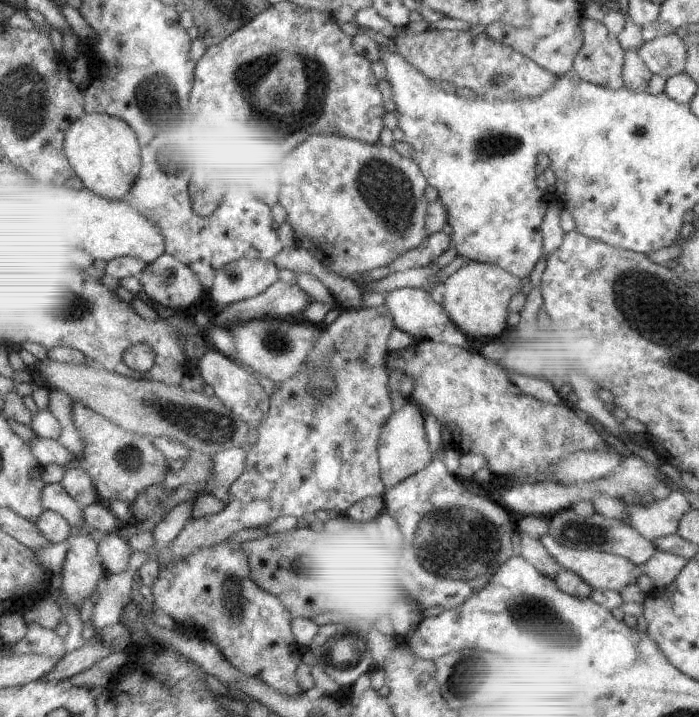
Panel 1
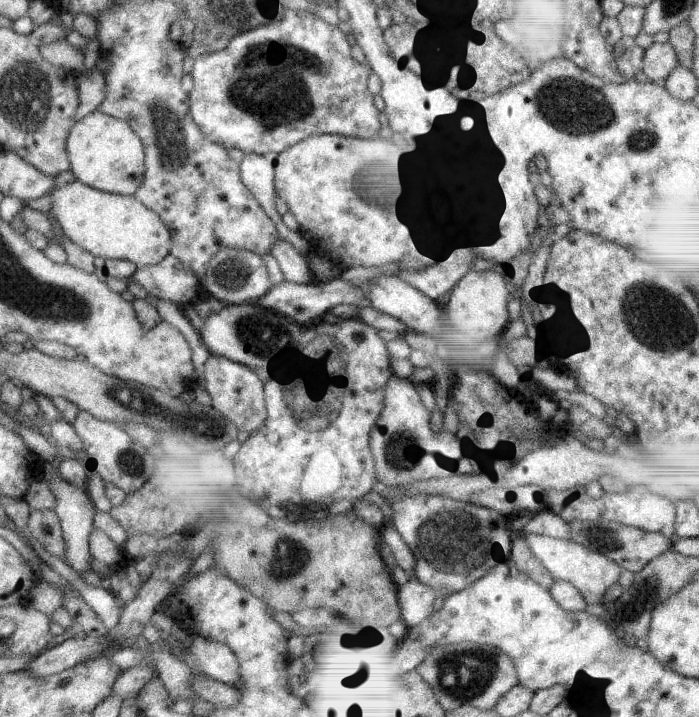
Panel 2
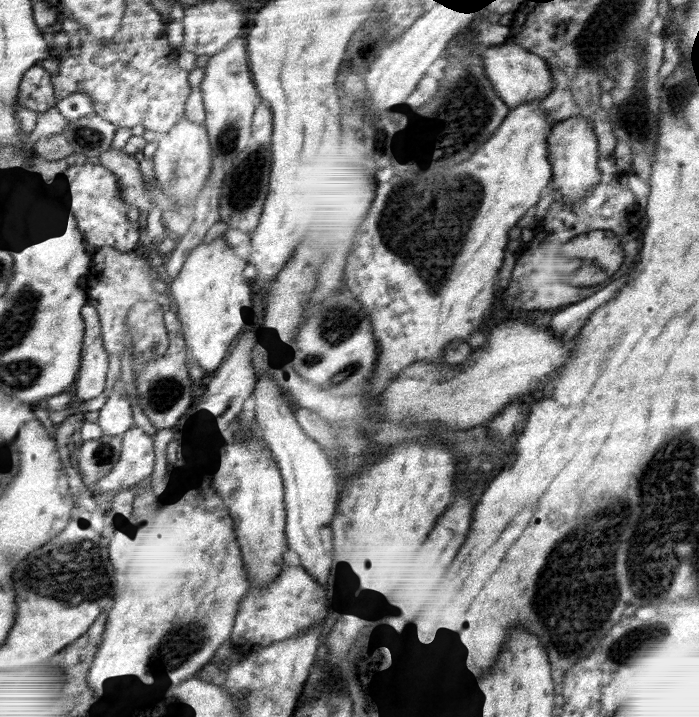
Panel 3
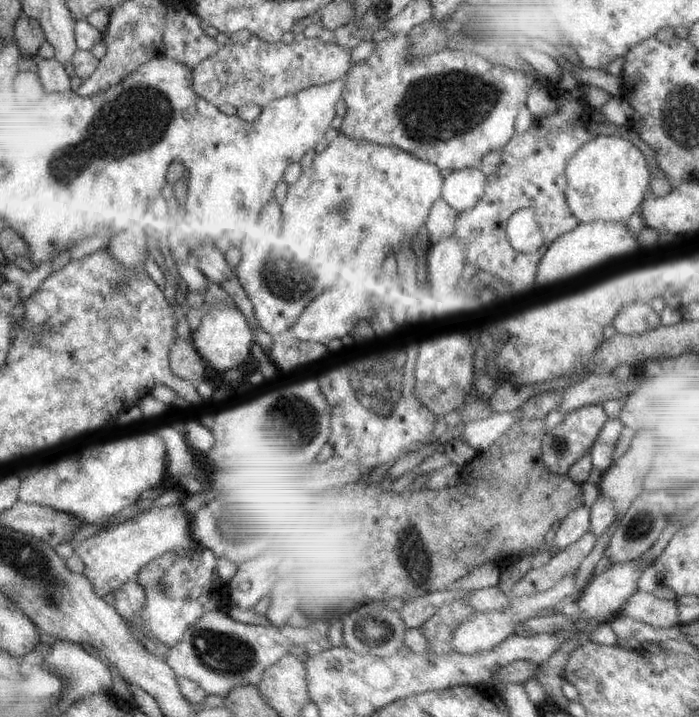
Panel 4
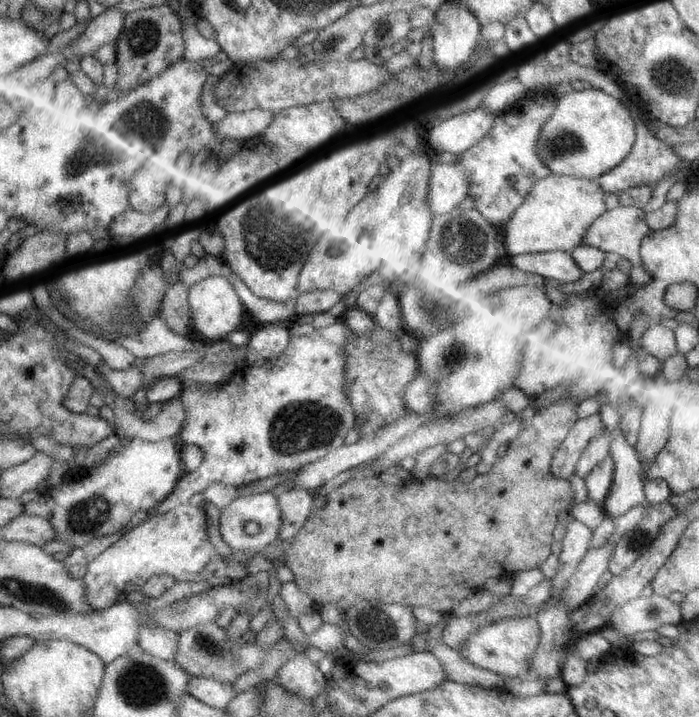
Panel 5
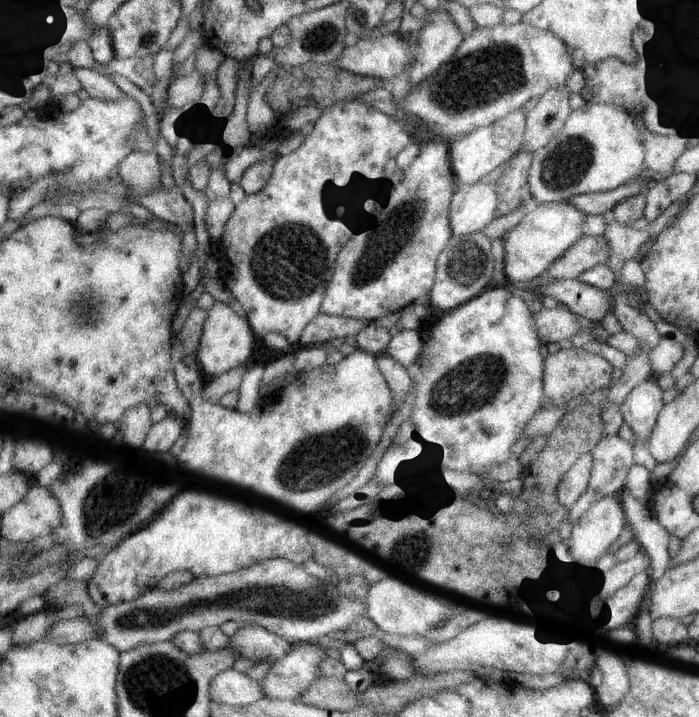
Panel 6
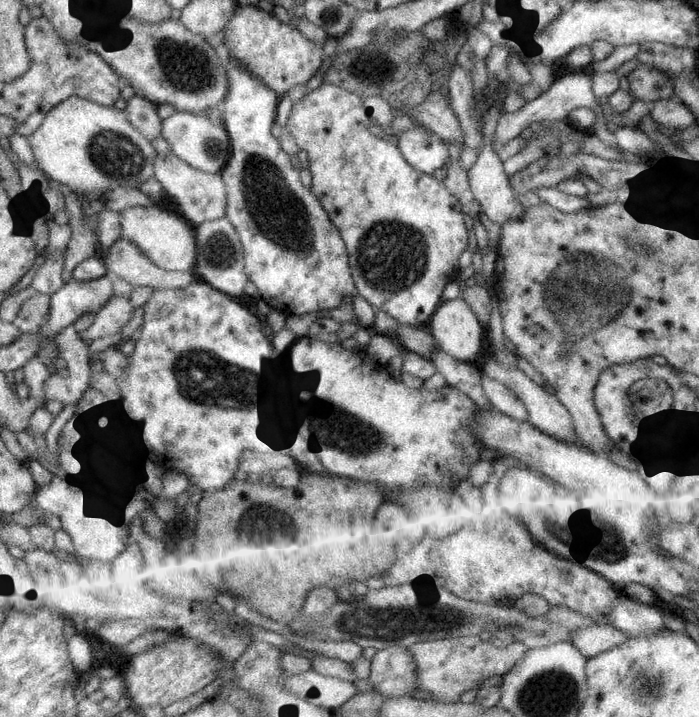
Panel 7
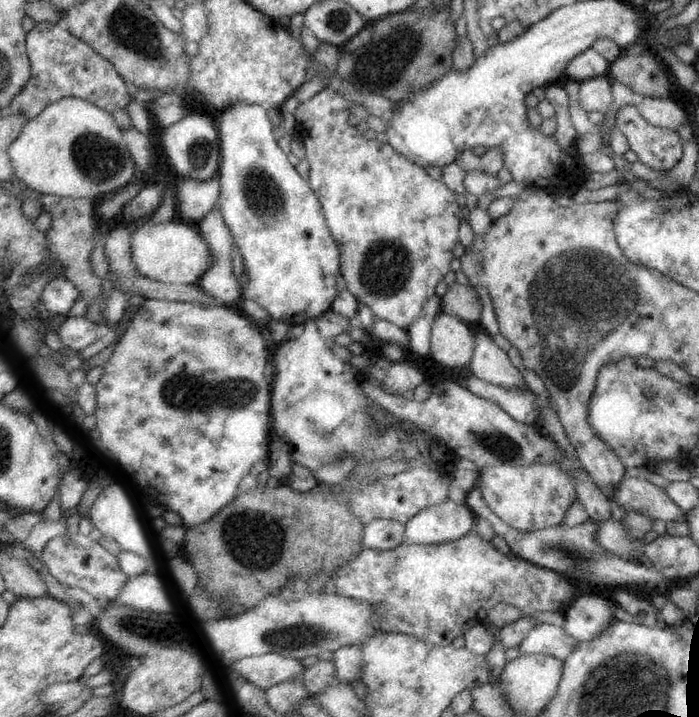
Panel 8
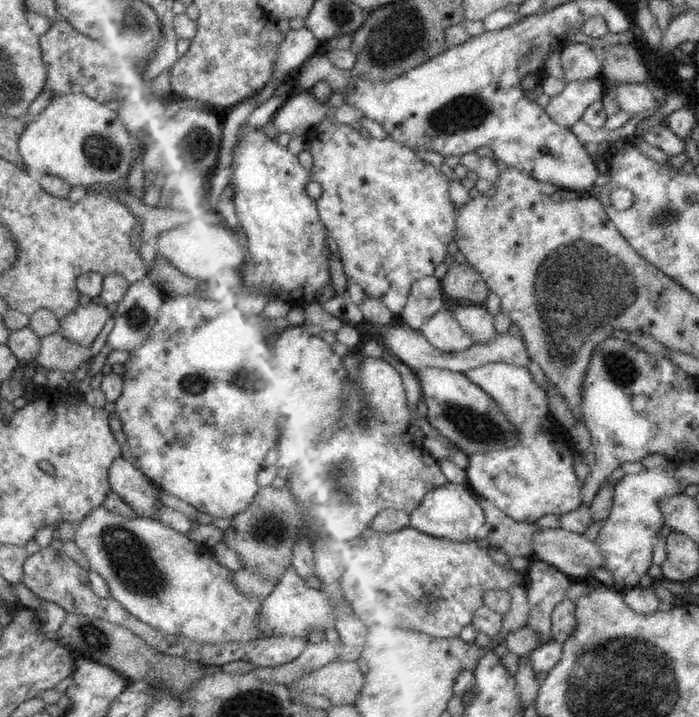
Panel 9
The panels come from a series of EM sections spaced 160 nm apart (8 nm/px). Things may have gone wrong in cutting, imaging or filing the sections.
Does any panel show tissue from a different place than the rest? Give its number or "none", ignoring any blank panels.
3

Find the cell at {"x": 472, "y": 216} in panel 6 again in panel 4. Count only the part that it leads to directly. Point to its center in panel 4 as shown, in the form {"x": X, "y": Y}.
{"x": 442, "y": 265}

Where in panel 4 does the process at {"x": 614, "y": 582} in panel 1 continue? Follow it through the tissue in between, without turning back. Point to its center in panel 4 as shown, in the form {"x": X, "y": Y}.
{"x": 116, "y": 554}

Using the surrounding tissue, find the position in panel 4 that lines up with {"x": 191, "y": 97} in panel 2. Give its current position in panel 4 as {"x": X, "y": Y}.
{"x": 518, "y": 114}

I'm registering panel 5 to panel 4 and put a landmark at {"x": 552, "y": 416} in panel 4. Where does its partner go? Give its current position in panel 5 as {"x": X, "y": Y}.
{"x": 554, "y": 425}

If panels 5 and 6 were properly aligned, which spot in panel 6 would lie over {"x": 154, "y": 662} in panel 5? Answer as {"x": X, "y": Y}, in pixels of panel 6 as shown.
{"x": 166, "y": 660}

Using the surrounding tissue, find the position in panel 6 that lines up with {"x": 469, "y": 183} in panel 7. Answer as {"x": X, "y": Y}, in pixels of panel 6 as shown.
{"x": 217, "y": 192}

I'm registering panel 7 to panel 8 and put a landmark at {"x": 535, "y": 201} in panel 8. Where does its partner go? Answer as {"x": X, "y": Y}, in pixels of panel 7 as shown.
{"x": 531, "y": 199}

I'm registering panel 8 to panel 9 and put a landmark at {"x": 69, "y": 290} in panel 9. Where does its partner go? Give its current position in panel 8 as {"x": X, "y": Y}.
{"x": 31, "y": 307}

